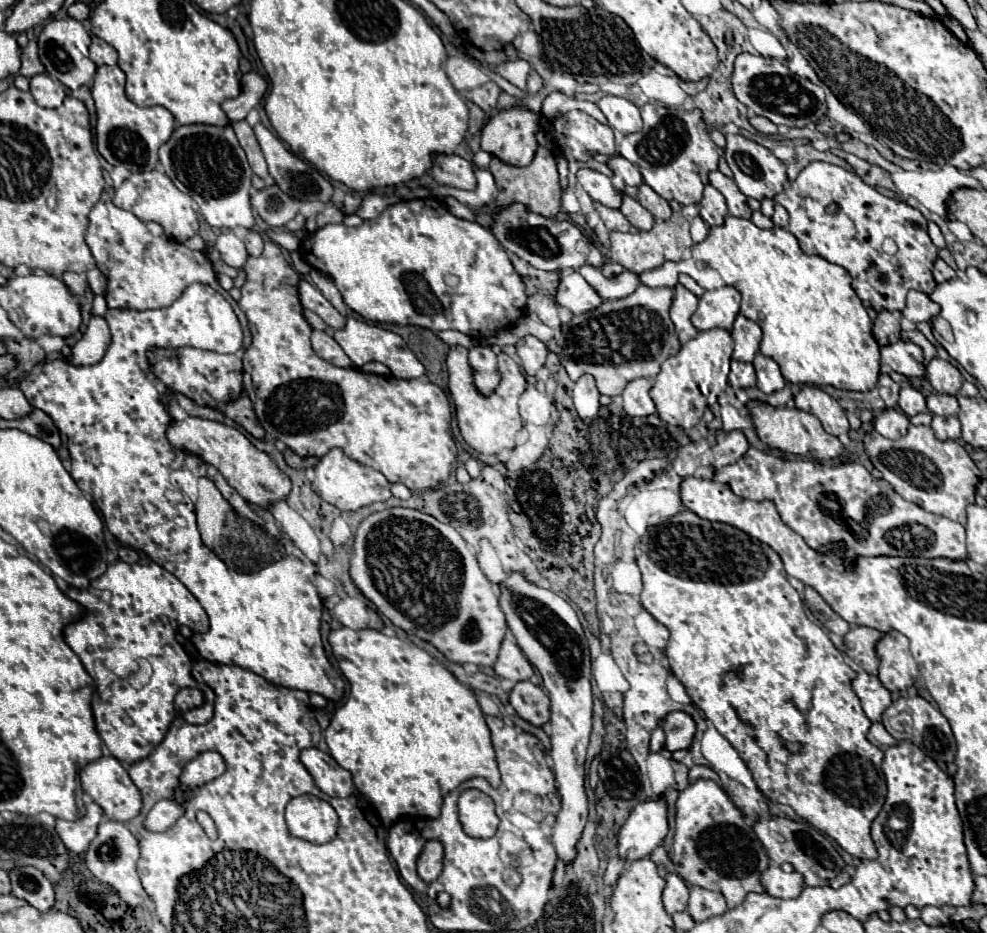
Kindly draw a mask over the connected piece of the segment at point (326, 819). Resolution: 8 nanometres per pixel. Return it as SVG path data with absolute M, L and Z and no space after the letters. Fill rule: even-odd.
M300 795L286 805L286 825L296 839L326 843L338 833L338 813L328 801L314 795Z

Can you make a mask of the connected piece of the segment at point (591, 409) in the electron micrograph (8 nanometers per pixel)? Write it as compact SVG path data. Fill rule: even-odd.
M582 375L574 385L574 407L582 419L592 419L600 409L600 391L590 375Z

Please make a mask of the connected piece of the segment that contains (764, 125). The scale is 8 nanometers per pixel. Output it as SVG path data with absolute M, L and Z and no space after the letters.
M754 115L752 119L750 119L750 123L752 123L752 127L756 129L756 131L760 131L760 133L764 133L766 135L774 135L777 133L778 128L770 119L766 119L766 117L758 117L758 115Z

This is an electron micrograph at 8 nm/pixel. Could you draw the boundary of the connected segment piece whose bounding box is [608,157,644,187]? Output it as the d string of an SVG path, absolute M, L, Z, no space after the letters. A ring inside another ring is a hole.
M612 157L612 159L608 161L608 167L614 171L614 175L622 177L626 185L634 185L634 187L638 187L638 185L644 183L640 171L638 171L630 161L626 161L624 157Z

